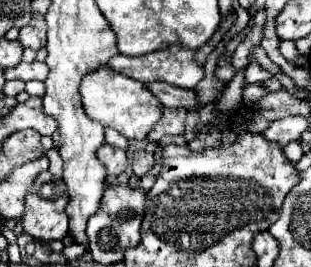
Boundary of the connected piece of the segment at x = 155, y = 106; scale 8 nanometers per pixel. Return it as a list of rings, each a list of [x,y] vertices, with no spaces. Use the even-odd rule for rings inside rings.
[[[106,65],[82,79],[80,95],[84,109],[86,113],[90,113],[92,119],[116,129],[126,139],[144,139],[158,123],[164,109],[164,105],[144,87],[144,83],[130,77],[122,77],[120,73],[110,71]]]

